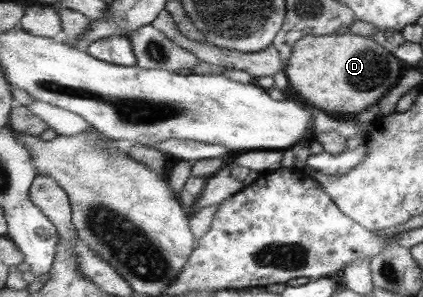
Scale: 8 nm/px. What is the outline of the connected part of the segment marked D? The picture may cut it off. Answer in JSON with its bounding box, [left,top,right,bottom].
[286,32,403,112]

